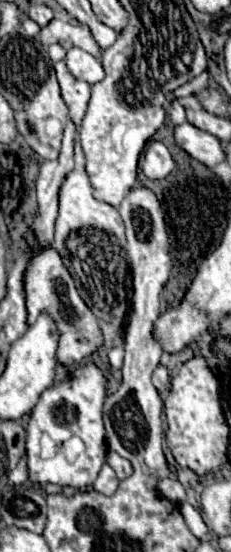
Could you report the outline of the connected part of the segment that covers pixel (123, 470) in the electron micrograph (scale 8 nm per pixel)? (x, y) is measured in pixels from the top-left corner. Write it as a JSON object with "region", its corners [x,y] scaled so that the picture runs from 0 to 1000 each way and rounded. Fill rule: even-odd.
{"region":[[[468,819],[468,841],[494,848],[494,855],[502,855],[502,862],[519,866],[519,870],[537,870],[537,866],[554,866],[563,859],[571,859],[571,844],[563,844],[563,837],[545,833],[545,830],[528,830],[528,826],[511,826],[502,819]]]}

